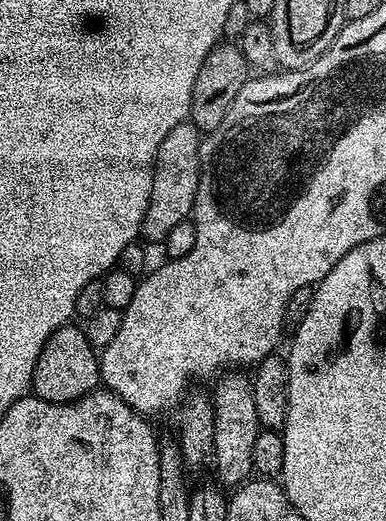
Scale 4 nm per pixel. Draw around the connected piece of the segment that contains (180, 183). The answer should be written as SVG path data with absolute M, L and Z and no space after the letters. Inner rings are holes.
M185 121L174 125L174 129L166 135L156 154L154 181L150 193L150 205L146 209L146 217L142 235L149 244L163 244L164 239L181 221L191 216L194 201L200 184L200 144L201 132L195 123Z

